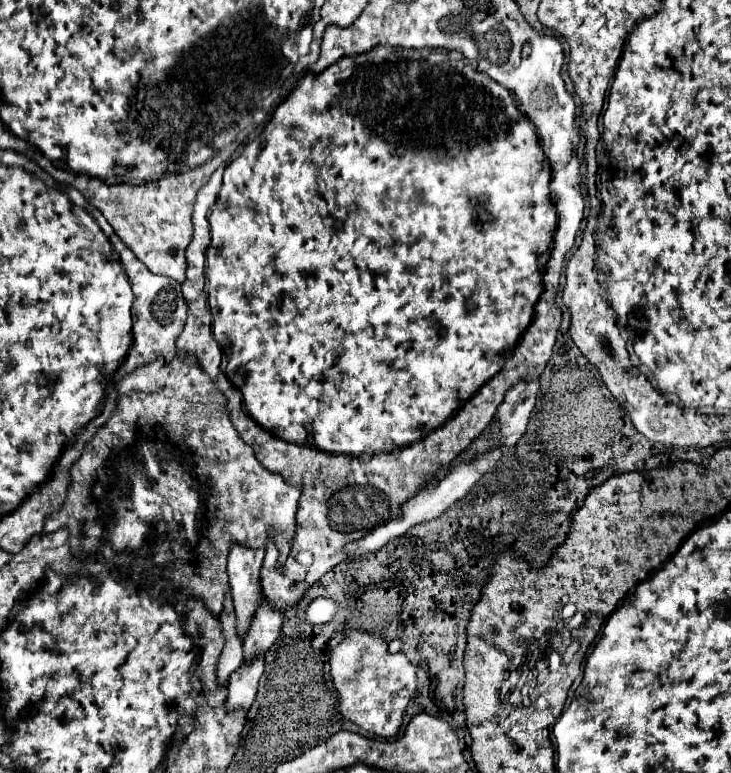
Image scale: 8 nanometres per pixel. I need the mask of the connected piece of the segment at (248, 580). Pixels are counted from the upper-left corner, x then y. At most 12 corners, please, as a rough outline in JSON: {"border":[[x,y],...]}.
{"border":[[237,543],[227,573],[239,637],[261,601],[265,549]]}

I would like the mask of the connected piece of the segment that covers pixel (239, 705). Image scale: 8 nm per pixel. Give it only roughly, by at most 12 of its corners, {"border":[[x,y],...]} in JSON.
{"border":[[263,657],[231,673],[229,711],[251,707]]}

